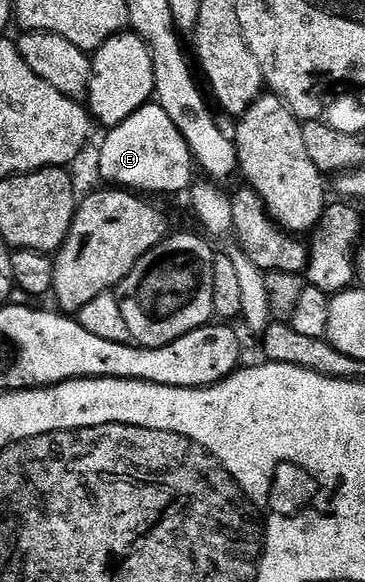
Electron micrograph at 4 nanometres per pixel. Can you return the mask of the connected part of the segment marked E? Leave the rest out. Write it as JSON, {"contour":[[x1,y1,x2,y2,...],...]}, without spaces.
{"contour":[[158,103,143,105,132,117,114,126,108,133,111,134,104,139,103,150,99,153,99,173,107,180,104,182,144,194,186,194,190,190,193,184,191,149,181,131,173,127,173,119,165,115]]}

